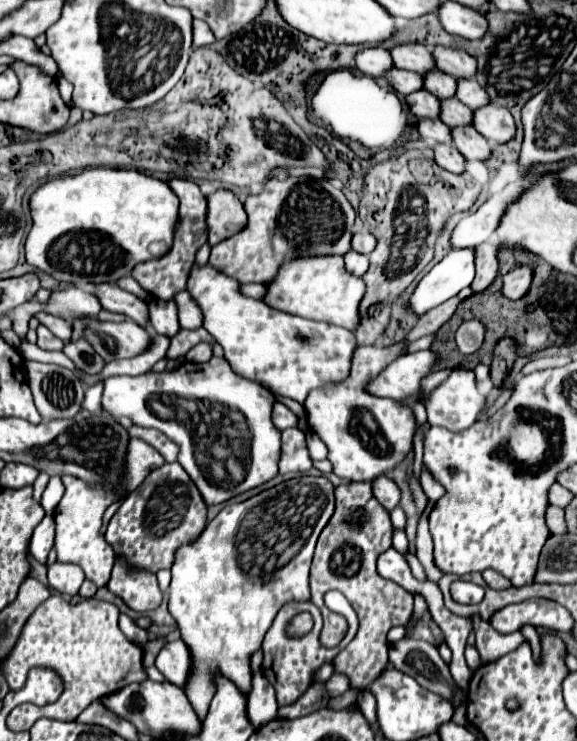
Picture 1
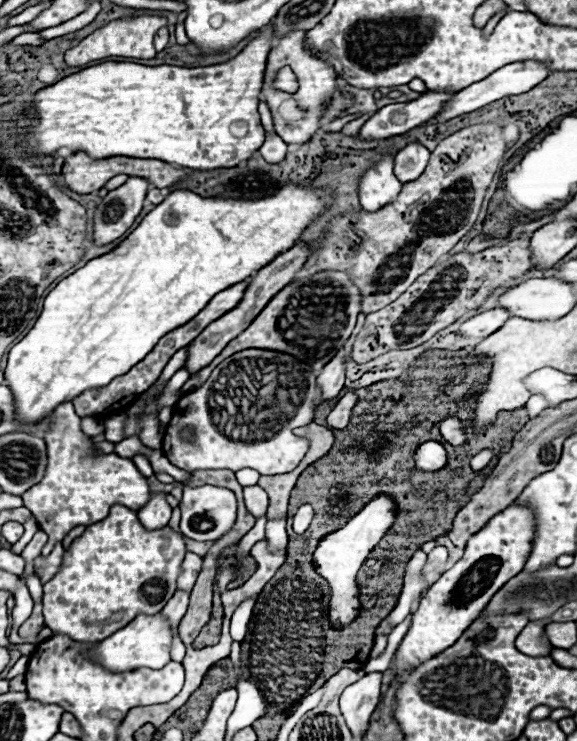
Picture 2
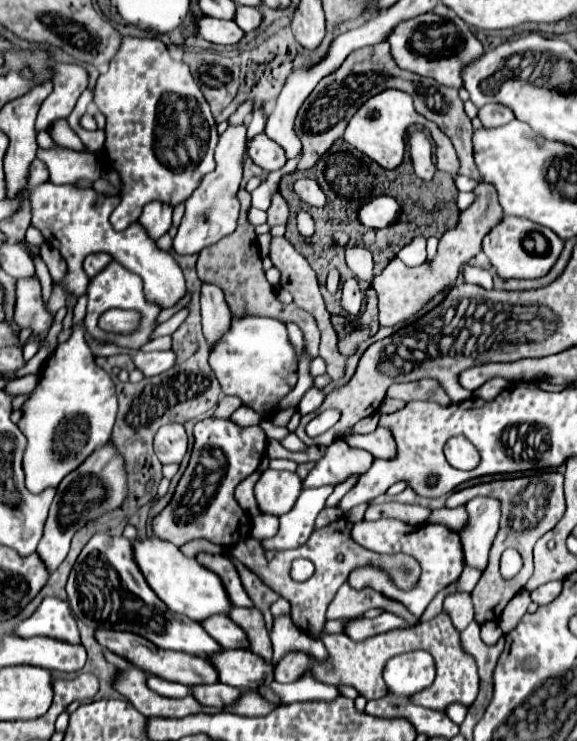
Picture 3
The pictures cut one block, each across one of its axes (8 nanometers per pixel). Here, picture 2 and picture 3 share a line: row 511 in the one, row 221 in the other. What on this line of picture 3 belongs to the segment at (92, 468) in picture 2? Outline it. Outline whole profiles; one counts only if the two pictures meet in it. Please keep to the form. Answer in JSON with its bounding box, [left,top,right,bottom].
[30,182,186,308]

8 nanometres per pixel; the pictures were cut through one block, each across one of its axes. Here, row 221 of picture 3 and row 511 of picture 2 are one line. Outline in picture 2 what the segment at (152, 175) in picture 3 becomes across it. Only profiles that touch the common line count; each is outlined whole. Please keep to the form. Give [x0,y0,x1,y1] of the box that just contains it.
[43,504,186,642]

